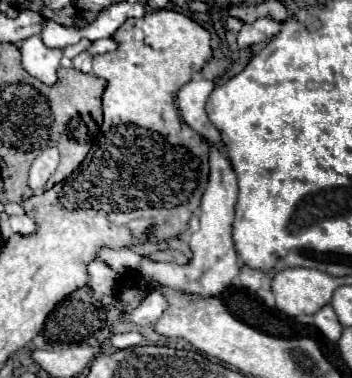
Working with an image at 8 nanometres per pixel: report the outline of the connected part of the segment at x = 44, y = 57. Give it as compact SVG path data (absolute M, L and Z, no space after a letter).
M30 36L20 46L24 70L44 84L56 84L56 70L60 68L60 50L44 46L40 36Z

